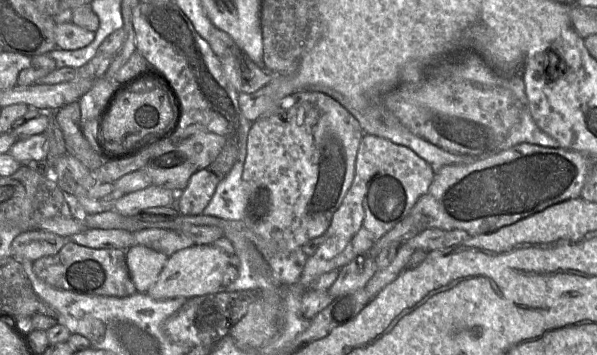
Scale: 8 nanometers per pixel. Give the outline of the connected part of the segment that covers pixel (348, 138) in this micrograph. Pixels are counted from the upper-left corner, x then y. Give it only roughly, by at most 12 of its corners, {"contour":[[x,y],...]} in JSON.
{"contour":[[309,89],[251,122],[243,222],[270,257],[325,235],[363,131]]}

